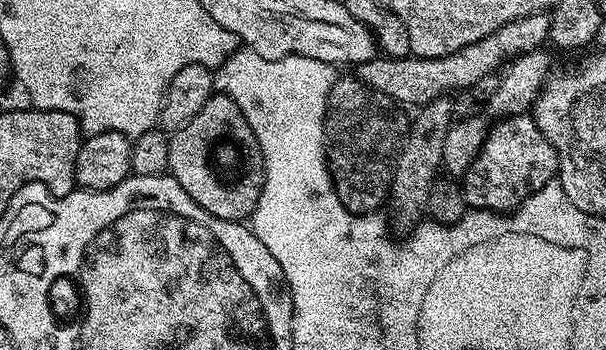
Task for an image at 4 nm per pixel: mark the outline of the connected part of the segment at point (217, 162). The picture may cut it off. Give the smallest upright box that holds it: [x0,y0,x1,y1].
[168,94,266,222]

